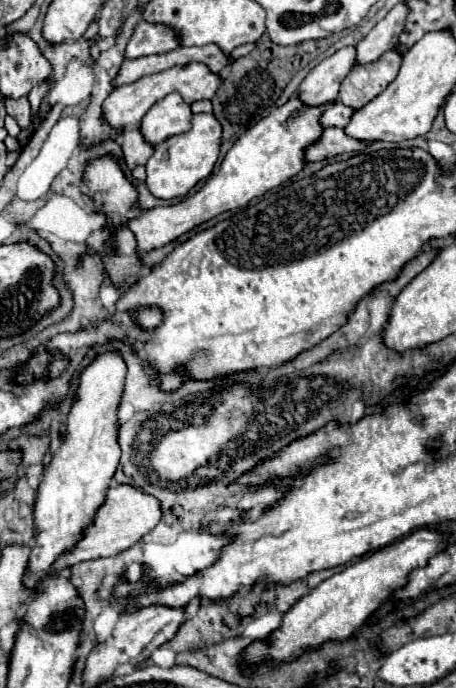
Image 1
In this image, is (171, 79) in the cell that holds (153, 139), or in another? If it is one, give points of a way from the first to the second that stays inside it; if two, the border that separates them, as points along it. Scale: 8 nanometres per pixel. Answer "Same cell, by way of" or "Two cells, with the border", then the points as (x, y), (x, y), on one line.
Two cells, with the border (138, 126), (145, 113), (157, 101), (166, 97), (169, 93), (178, 93), (185, 100), (185, 103), (188, 103), (190, 106)

